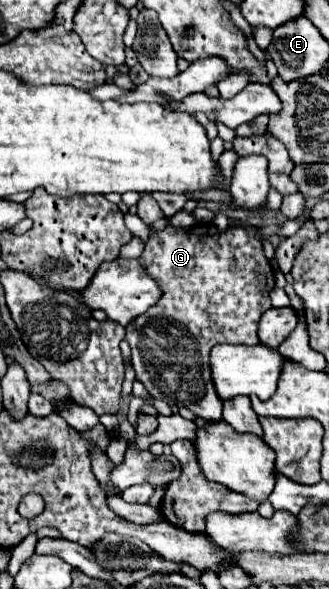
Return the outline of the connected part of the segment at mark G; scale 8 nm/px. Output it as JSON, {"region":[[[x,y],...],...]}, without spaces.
{"region":[[[198,224],[194,228],[168,226],[162,232],[150,232],[150,240],[138,262],[148,276],[154,276],[162,288],[162,298],[126,326],[136,378],[146,386],[150,396],[162,398],[170,406],[186,408],[202,420],[222,420],[222,400],[214,392],[208,354],[216,344],[258,344],[256,328],[260,316],[272,306],[270,290],[274,280],[274,270],[264,256],[262,242],[250,238],[242,226],[232,226],[224,232],[214,224]]]}

